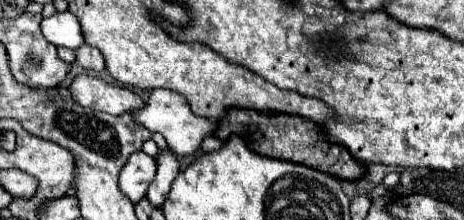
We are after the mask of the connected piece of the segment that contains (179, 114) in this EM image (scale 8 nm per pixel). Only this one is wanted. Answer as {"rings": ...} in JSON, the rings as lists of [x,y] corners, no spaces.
{"rings":[[[155,88],[151,90],[151,96],[147,98],[145,106],[143,108],[135,108],[131,110],[131,116],[135,122],[139,122],[141,126],[145,126],[147,130],[151,132],[159,132],[165,136],[167,140],[167,146],[177,154],[177,156],[187,156],[187,154],[193,154],[199,150],[199,144],[205,136],[211,136],[213,130],[215,130],[215,122],[207,120],[207,118],[201,118],[201,116],[195,116],[191,112],[191,108],[187,106],[187,100],[177,94],[177,92],[171,92],[171,90],[163,90],[163,88]]]}

